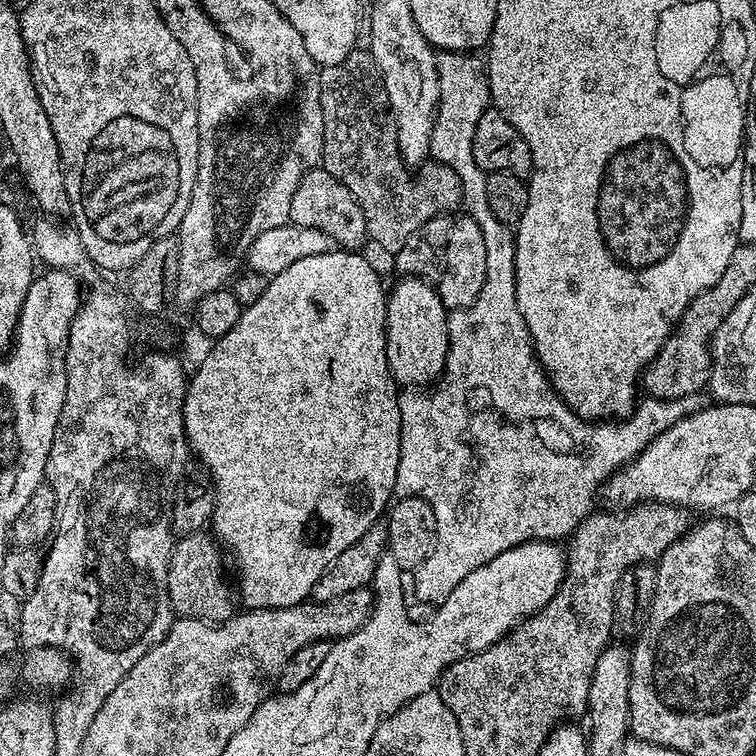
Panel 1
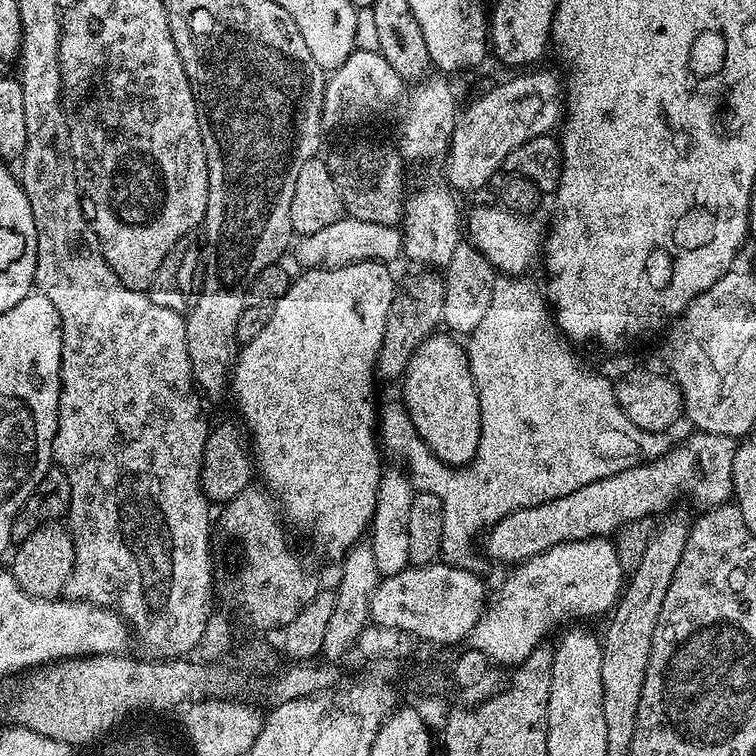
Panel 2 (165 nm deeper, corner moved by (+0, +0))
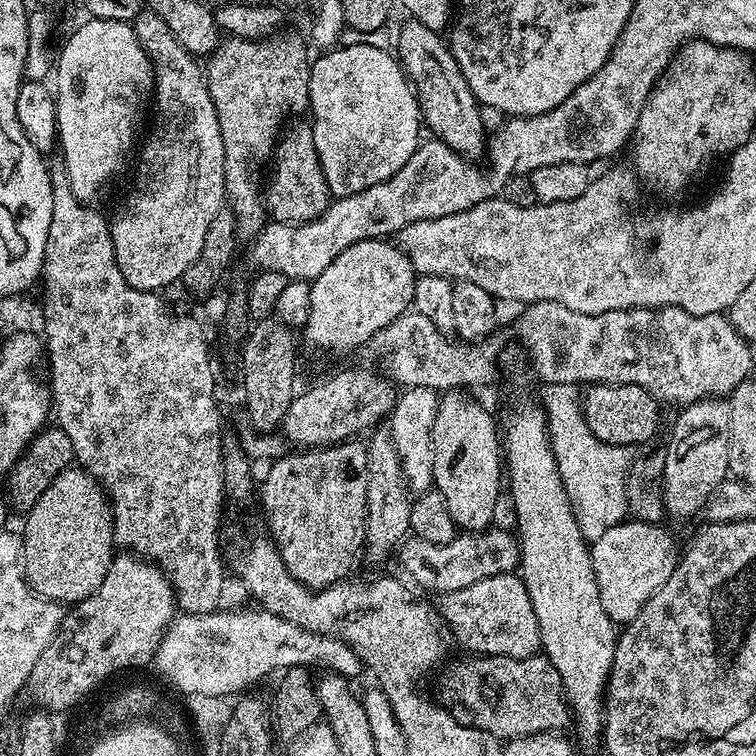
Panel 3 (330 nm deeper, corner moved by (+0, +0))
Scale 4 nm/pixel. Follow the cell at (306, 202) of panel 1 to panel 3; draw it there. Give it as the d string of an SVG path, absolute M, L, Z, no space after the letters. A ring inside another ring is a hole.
M311 123L291 124L276 141L272 177L266 180L263 193L267 215L277 224L305 224L321 216L330 203L326 174L322 174L322 162L318 162Z

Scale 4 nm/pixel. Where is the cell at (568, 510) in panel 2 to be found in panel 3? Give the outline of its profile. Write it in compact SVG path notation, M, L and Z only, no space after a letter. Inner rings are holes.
M489 527L482 532L464 532L445 544L426 542L412 536L399 545L400 564L412 575L413 585L421 584L437 594L474 586L474 582L482 582L482 578L494 578L494 574L516 572L520 566L520 541L511 531L503 532L496 527Z

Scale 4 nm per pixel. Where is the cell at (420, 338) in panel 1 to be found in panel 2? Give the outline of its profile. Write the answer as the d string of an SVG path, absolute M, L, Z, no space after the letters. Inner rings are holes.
M437 330L427 336L414 350L402 377L402 403L410 414L414 430L426 442L428 449L449 466L463 466L472 461L480 437L480 392L472 377L465 345L456 340L459 339L455 335L444 330Z

